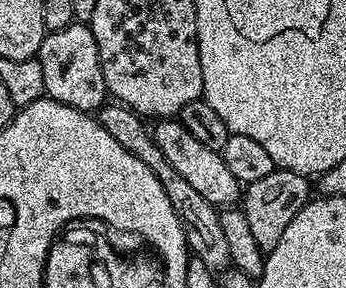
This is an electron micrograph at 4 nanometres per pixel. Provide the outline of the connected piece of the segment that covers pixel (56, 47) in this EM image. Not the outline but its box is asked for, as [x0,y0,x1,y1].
[35,22,107,114]

